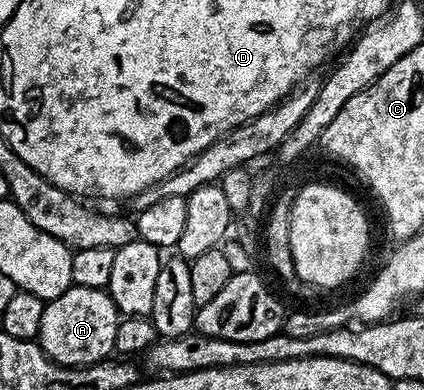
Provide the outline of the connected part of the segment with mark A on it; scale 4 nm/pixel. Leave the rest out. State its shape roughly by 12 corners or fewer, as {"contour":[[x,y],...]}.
{"contour":[[71,285],[45,302],[38,342],[55,363],[115,352],[107,290]]}

